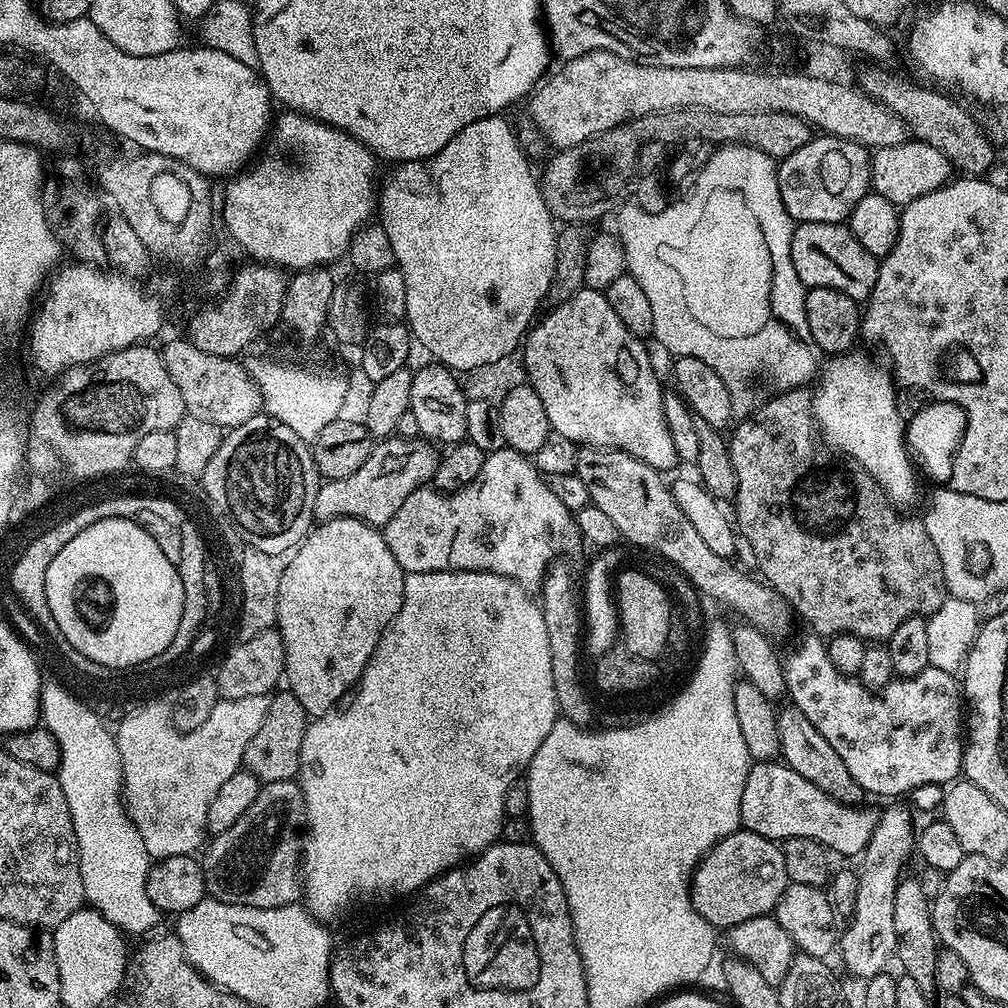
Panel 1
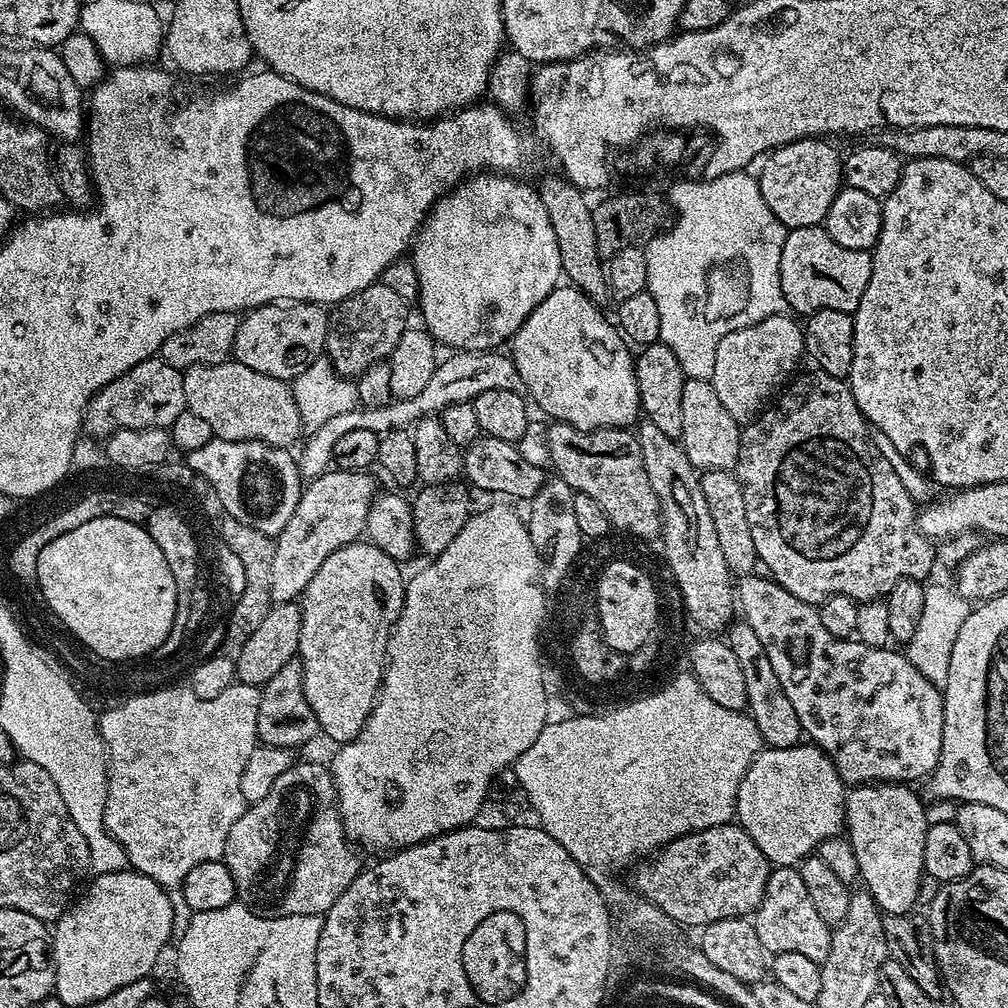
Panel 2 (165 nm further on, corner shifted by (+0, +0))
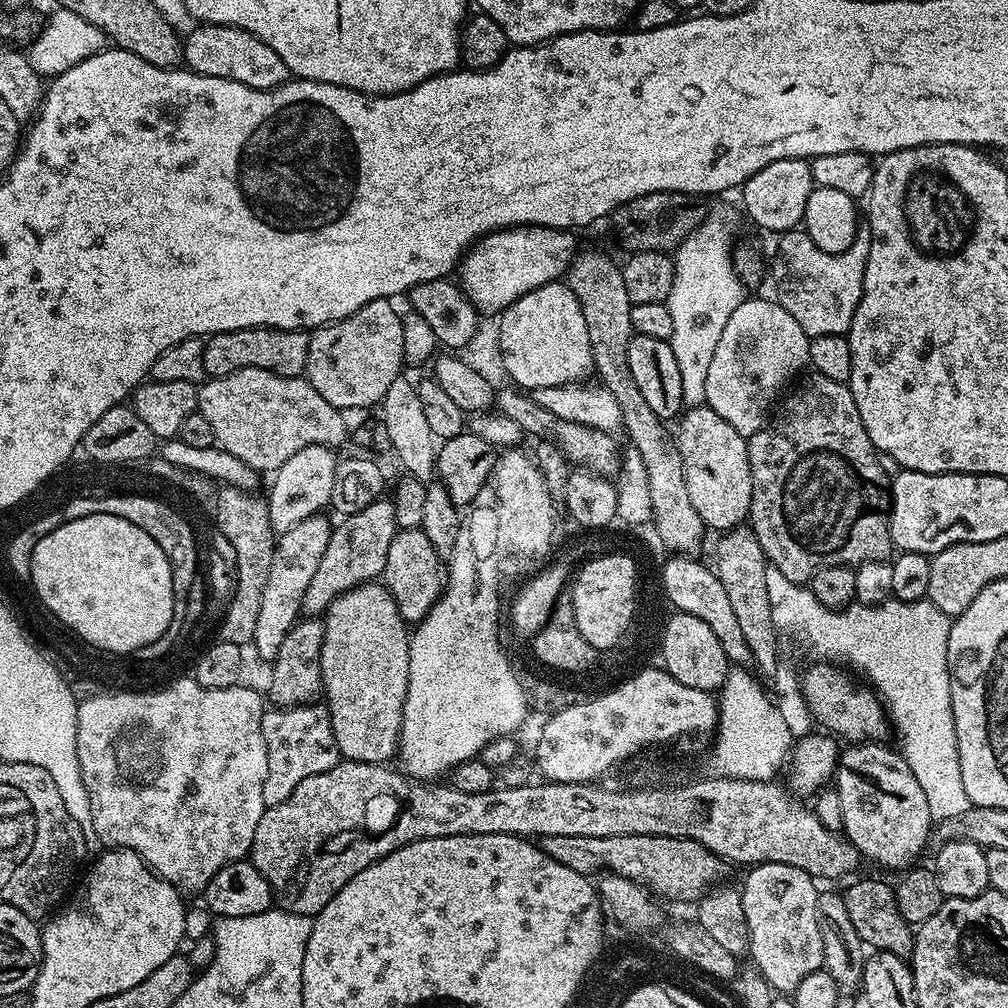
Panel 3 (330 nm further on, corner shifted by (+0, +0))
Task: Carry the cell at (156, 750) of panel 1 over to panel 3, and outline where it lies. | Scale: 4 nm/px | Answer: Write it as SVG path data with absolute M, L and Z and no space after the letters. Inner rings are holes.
M181 678L174 688L168 689L166 692L155 696L137 696L131 695L127 690L120 690L117 696L105 697L105 700L93 700L88 708L88 714L82 715L79 723L79 731L76 734L76 753L78 754L78 762L82 770L82 778L86 782L86 790L90 794L90 814L92 815L91 831L96 832L98 839L108 848L129 848L131 852L137 852L148 867L152 869L156 875L162 877L166 882L170 882L181 893L188 892L203 893L204 887L210 882L210 878L214 878L214 874L218 870L222 870L222 866L233 864L236 860L243 860L251 853L252 843L254 842L254 830L258 830L258 818L262 818L264 813L264 803L262 802L262 782L266 782L266 738L262 738L262 718L266 711L266 700L263 695L260 696L252 688L241 688L235 686L232 688L207 688L197 682L195 678Z

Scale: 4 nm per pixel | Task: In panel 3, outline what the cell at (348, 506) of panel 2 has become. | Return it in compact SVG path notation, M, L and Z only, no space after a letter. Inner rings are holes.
M324 514L311 516L306 518L306 522L298 522L298 526L290 526L290 530L277 535L274 562L270 562L270 574L266 577L266 587L262 590L262 606L251 642L251 647L256 648L257 654L265 662L276 659L278 646L282 646L288 631L301 619L300 607L306 586L310 586L318 570L318 562L322 562L322 553L326 551L326 542L330 542L333 530L333 525L328 524L326 517Z

